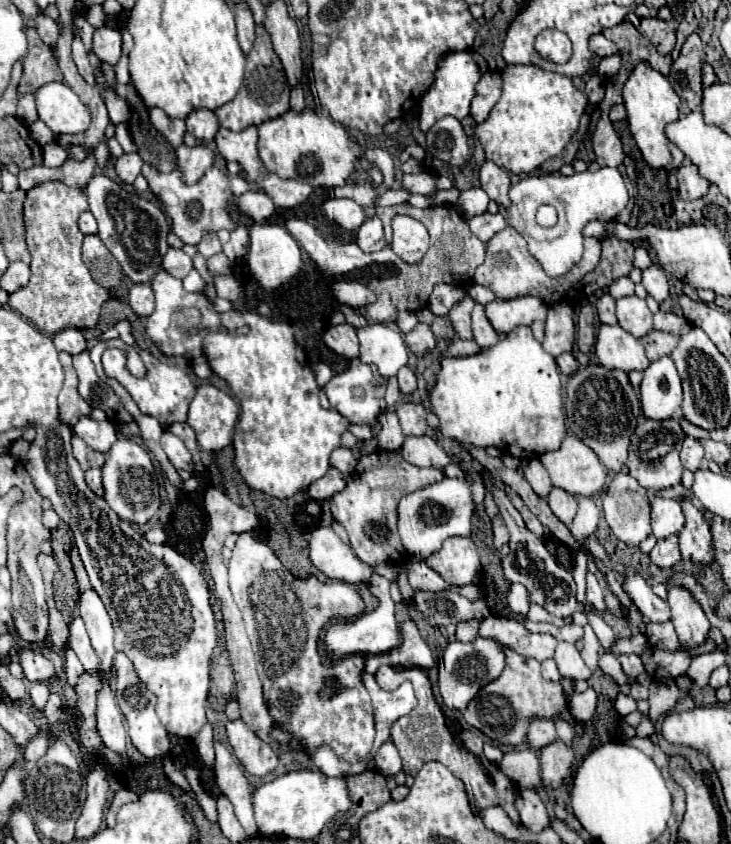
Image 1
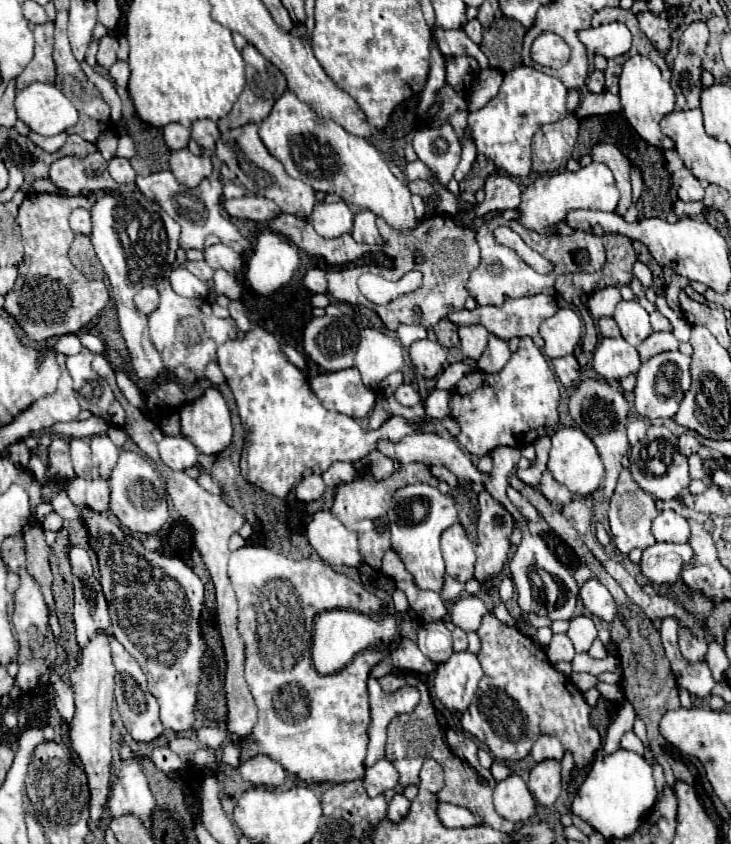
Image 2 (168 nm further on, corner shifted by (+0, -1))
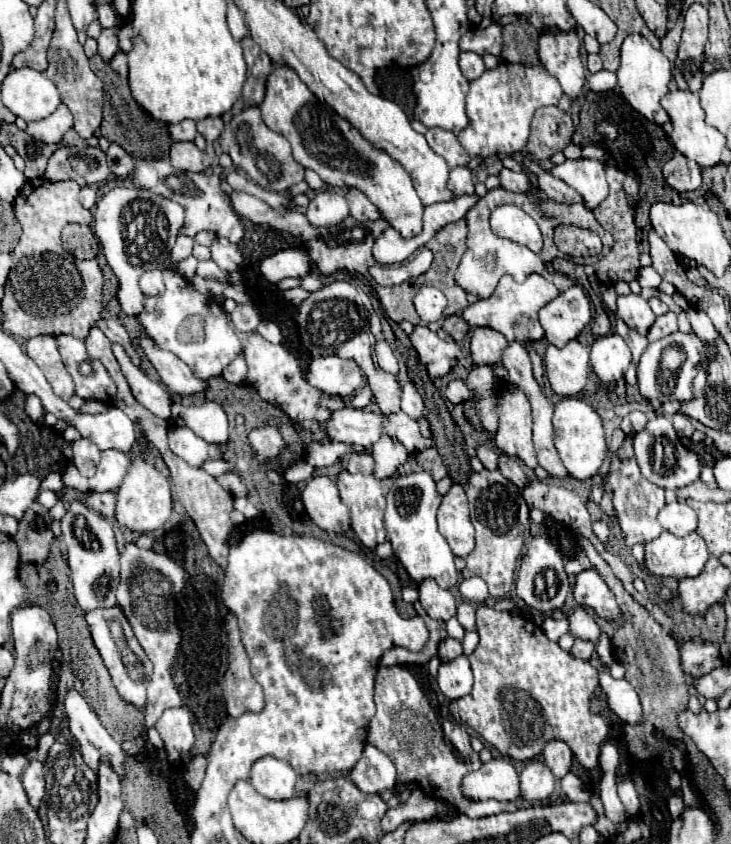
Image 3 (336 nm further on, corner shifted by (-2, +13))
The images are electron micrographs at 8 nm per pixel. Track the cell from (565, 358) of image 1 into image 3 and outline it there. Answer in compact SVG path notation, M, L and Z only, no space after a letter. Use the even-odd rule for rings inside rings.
M576 339L562 349L548 345L546 375L550 387L560 397L576 397L586 385L588 371L590 371L590 349L580 345Z

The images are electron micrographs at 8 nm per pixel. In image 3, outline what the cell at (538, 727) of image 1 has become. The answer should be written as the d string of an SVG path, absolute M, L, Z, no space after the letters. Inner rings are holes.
M550 739L542 749L542 759L552 769L552 773L560 779L570 771L572 751L562 739Z

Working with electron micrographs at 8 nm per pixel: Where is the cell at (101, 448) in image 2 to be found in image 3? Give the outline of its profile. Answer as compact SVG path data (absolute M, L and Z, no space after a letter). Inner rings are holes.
M106 449L100 455L98 471L88 481L72 481L66 473L64 479L68 487L74 487L78 491L116 491L122 483L122 477L126 475L130 465L130 457L126 453L118 453L118 449Z

